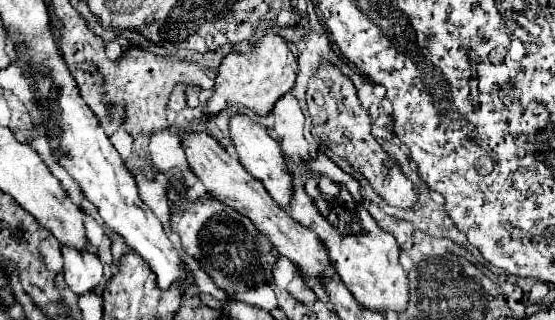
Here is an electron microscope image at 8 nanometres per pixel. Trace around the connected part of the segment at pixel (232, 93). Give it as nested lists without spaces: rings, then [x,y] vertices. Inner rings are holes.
[[[269,28],[267,34],[253,46],[251,54],[231,52],[223,58],[223,62],[219,64],[219,72],[215,76],[213,96],[205,104],[205,114],[215,116],[231,106],[243,106],[259,116],[267,116],[273,110],[275,102],[293,88],[295,76],[297,60],[293,52],[289,50],[287,42]]]

